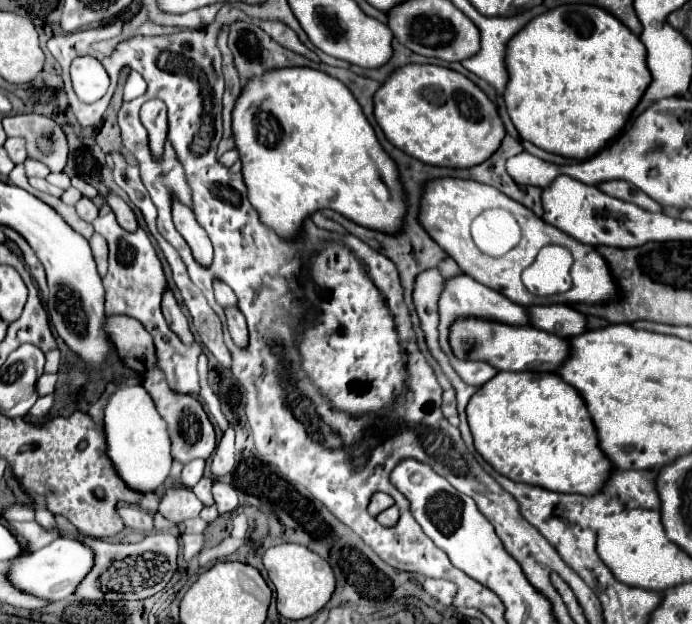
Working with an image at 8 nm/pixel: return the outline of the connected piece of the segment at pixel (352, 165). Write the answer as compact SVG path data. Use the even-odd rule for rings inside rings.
M287 67L265 73L261 81L247 83L237 99L233 133L243 161L249 201L259 209L261 221L281 237L293 237L301 229L303 219L317 209L335 209L343 217L367 225L367 229L383 229L383 233L395 233L403 225L407 195L397 163L379 145L361 105L339 79L309 67Z

